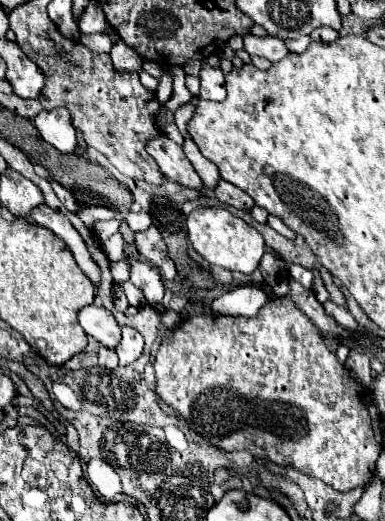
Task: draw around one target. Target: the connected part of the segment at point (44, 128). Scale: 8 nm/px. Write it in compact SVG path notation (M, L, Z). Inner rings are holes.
M65 108L55 110L41 110L35 120L35 128L39 130L41 138L55 146L63 154L71 154L75 150L75 128L71 124L71 116Z

